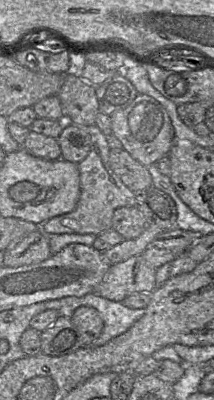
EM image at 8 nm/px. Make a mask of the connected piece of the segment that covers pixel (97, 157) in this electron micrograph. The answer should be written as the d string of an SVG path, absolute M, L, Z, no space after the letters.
M94 124L88 126L91 137L91 150L87 157L78 163L80 176L80 198L77 207L70 213L49 219L41 229L52 234L99 234L112 229L114 211L120 207L136 206L136 194L114 174L109 166L110 147L107 137Z

